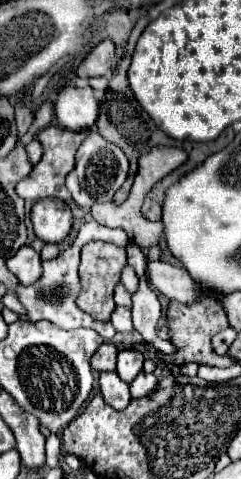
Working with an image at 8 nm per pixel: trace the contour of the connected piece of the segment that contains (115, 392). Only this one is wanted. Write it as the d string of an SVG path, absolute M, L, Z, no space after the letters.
M105 372L99 376L99 386L101 386L101 394L105 398L105 402L115 408L115 410L123 410L127 408L127 404L131 402L131 394L129 394L129 384L123 382L115 372Z

